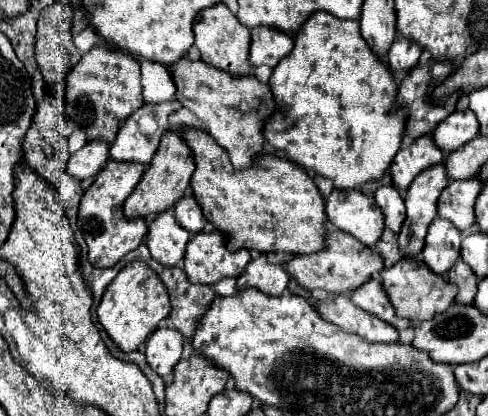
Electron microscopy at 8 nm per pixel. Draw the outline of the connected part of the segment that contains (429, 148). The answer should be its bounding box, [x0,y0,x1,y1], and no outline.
[390,135,444,197]

